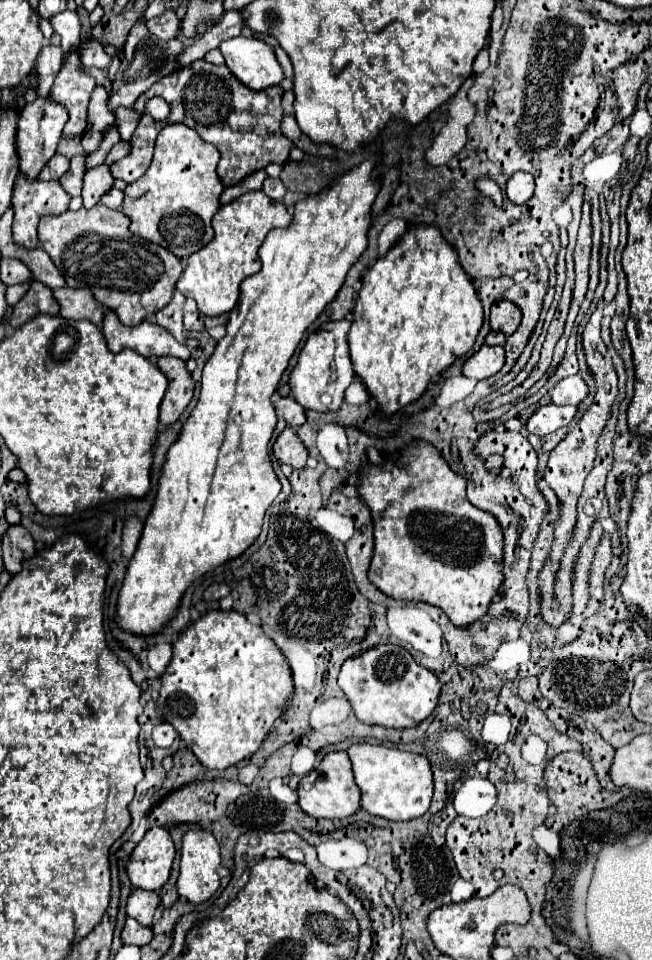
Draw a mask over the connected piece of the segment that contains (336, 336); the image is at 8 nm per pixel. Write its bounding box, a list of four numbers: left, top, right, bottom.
[289,321,353,411]

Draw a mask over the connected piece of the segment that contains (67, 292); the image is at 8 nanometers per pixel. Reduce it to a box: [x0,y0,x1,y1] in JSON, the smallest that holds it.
[55,287,103,325]

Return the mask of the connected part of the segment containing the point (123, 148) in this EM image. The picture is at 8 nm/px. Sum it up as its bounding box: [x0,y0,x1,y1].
[103,141,129,165]

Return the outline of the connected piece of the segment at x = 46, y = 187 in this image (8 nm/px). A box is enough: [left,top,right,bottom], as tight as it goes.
[13,175,69,249]

